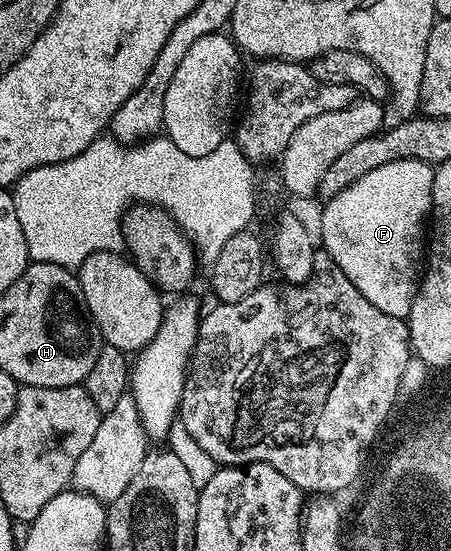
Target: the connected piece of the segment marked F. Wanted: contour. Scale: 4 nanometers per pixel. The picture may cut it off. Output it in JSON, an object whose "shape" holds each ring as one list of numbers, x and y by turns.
{"shape":[[395,160,386,166,378,166,374,170,370,170,362,178,358,178,346,190,342,190,330,201,323,206,324,213,320,216,320,236,324,239,322,248,332,256,334,262,342,270,342,274,346,274,346,278,350,278,350,282,354,282,354,286,358,286,358,290,362,290,362,298,366,298,366,302,374,302,374,306,378,306,378,310,382,310,382,314,390,314,394,318,404,320,410,314,410,306,412,300,416,296,418,287,418,268,416,272,416,263,422,260,422,245,426,240,426,221,429,219,432,210,432,173,433,165,428,164,425,160]]}

